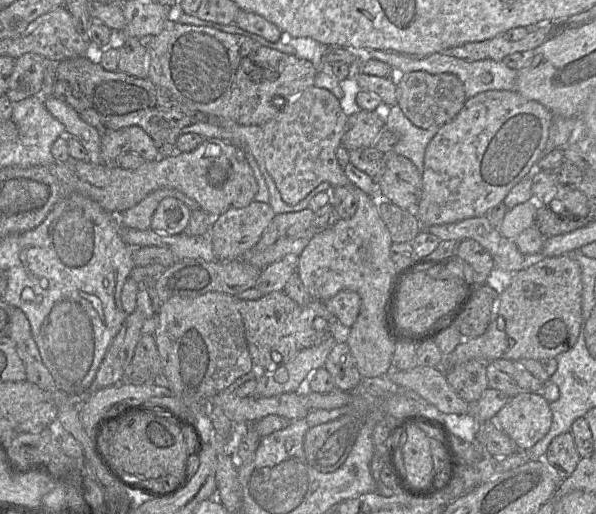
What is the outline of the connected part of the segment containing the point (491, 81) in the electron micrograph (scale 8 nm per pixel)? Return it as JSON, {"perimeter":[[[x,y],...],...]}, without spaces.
{"perimeter":[[[371,50],[371,58],[389,64],[396,74],[425,71],[430,74],[450,73],[456,75],[463,83],[467,99],[489,90],[515,90],[517,71],[509,68],[502,61],[484,59],[466,61],[464,59],[434,53],[423,57],[411,57],[412,54],[399,53],[395,50]]]}

